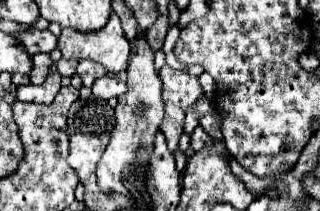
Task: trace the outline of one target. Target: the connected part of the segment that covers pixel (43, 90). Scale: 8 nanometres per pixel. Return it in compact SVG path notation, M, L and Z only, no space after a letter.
M50 73L42 85L18 87L18 99L28 103L50 105L58 91L60 91L60 73Z

